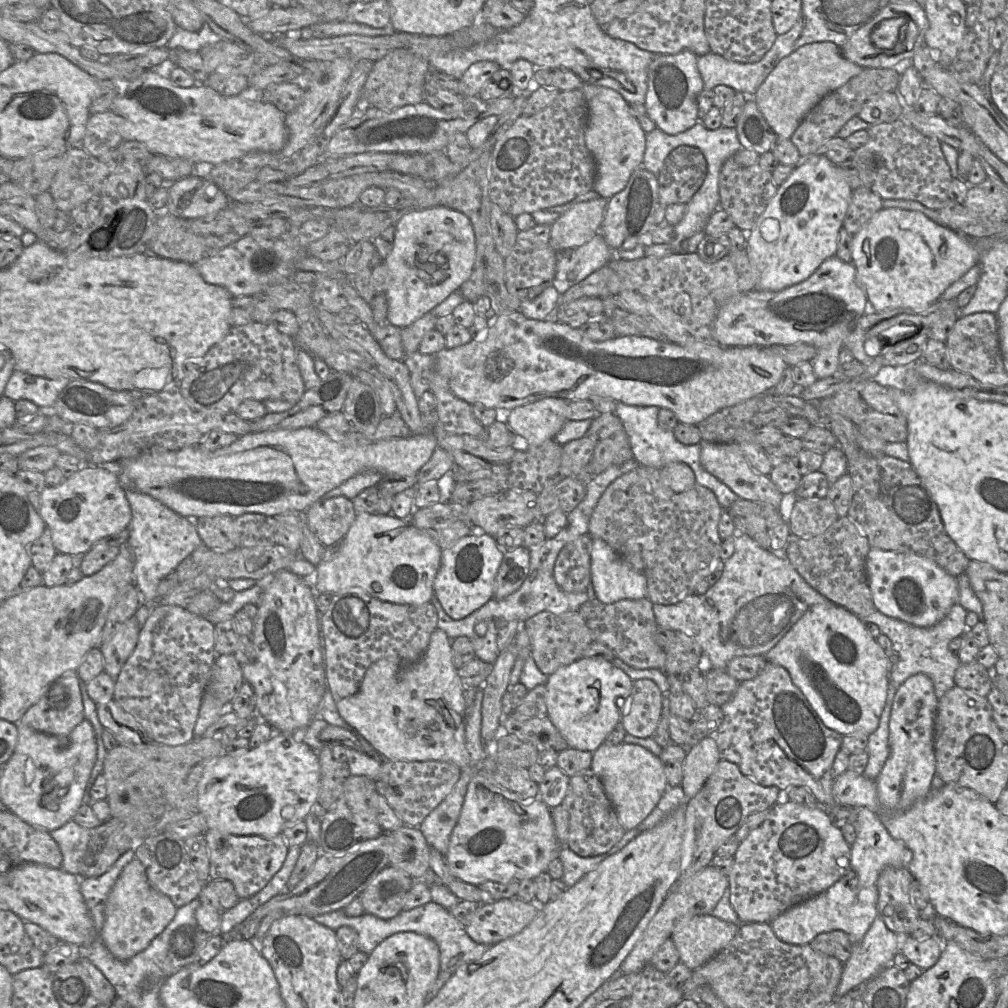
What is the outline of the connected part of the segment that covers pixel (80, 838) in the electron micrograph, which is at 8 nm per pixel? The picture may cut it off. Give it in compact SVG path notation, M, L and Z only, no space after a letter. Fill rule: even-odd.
M73 820L50 832L62 853L61 869L80 877L84 871L84 857L90 840L90 829L83 828Z

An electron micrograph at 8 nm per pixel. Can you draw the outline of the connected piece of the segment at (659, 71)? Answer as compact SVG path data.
M683 51L674 55L657 55L648 68L646 114L664 133L683 133L699 122L697 98L703 90L704 84L694 53Z

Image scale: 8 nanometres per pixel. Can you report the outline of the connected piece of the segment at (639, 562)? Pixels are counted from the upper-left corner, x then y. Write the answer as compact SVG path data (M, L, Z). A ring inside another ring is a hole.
M593 539L591 549L591 582L596 598L602 604L610 604L622 599L637 600L647 598L647 582L644 562L640 552L620 557L607 543Z

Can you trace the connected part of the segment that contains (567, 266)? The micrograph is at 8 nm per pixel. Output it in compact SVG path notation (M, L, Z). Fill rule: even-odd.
M598 232L589 242L574 248L570 260L562 253L557 253L552 287L562 295L573 285L606 266L612 258L614 252Z

